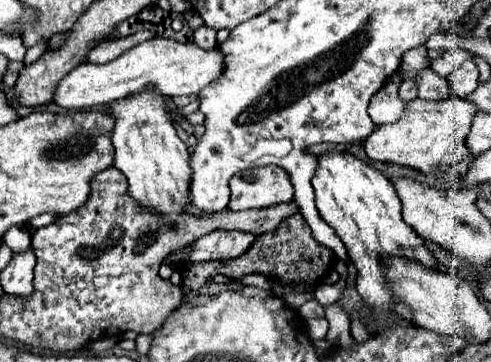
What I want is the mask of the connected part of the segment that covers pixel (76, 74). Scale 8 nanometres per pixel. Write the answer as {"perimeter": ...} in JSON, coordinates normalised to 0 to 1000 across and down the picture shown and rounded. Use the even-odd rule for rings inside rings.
{"perimeter":[[[312,105],[275,133],[251,144],[242,160],[218,177],[177,177],[149,188],[116,238],[108,282],[132,304],[157,298],[189,298],[202,287],[222,287],[246,271],[259,271],[275,254],[291,254],[299,238],[312,238],[324,260],[356,271],[356,265],[389,265],[405,260],[413,238],[434,227],[454,193],[454,149],[446,133],[409,138],[401,122],[369,122],[352,105]]]}

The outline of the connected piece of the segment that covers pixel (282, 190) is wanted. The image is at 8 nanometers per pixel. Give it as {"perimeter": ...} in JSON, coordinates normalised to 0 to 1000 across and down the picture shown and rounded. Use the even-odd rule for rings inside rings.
{"perimeter":[[[564,459],[507,464],[470,492],[466,580],[544,575],[597,552],[597,514],[580,470]]]}

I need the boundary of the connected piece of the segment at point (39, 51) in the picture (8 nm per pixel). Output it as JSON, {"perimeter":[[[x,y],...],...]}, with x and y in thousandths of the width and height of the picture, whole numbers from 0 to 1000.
{"perimeter":[[[88,108],[71,127],[59,133],[49,157],[49,180],[57,182],[71,171],[94,138],[100,108]]]}

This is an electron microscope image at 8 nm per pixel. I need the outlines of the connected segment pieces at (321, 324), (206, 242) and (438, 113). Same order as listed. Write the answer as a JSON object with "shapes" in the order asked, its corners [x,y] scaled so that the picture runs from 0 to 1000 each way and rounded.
{"shapes":[[[[654,878],[654,884],[629,884],[625,901],[629,901],[629,928],[637,939],[658,939],[662,923],[666,923],[666,906],[670,906],[662,878]]],[[[434,635],[409,663],[393,669],[393,691],[385,718],[389,724],[418,724],[418,718],[470,718],[491,707],[499,691],[507,691],[511,669],[523,652],[507,641],[483,641],[483,635]]],[[[919,265],[898,282],[841,276],[829,287],[825,315],[796,348],[772,348],[743,387],[743,420],[756,442],[792,448],[841,464],[874,486],[902,486],[919,459],[943,448],[955,431],[947,381],[955,370],[967,298],[943,271]]]]}

